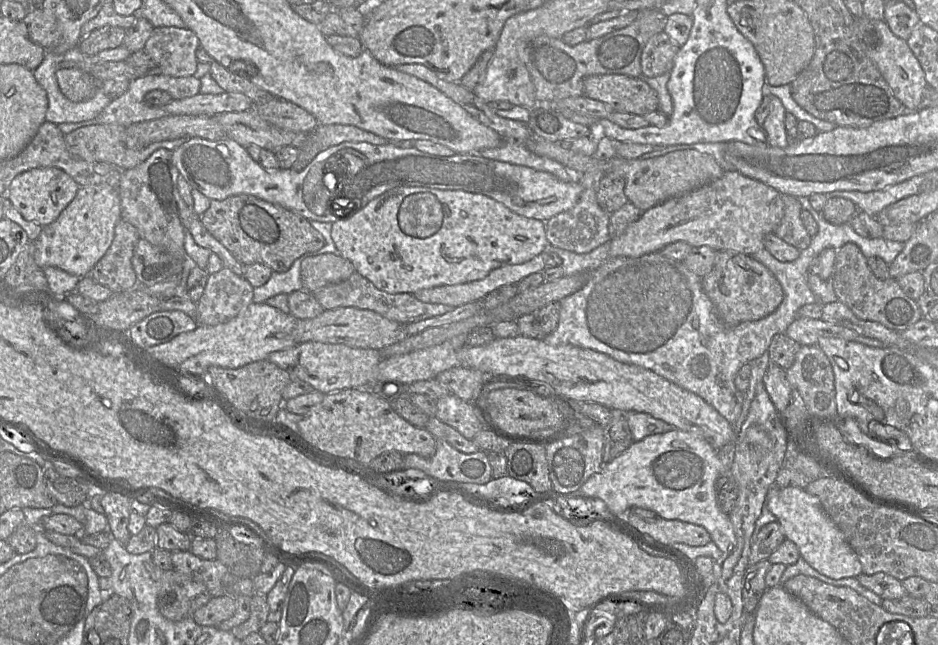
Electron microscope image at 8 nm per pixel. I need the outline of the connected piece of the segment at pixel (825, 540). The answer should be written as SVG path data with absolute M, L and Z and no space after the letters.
M772 486L765 499L768 510L776 516L786 539L798 548L801 557L816 571L832 579L856 577L862 565L842 531L825 513L820 500L799 487Z

